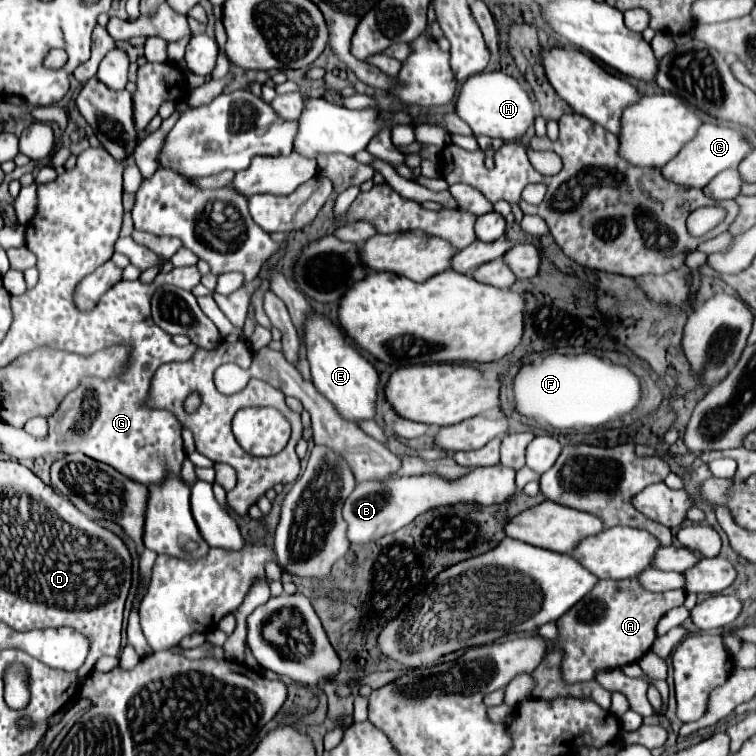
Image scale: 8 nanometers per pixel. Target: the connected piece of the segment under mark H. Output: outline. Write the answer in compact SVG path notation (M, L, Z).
M492 71L492 73L478 73L472 75L460 89L456 99L456 115L466 121L474 135L488 135L500 137L504 141L518 137L528 131L534 123L534 105L528 93L520 87L516 79L506 73Z

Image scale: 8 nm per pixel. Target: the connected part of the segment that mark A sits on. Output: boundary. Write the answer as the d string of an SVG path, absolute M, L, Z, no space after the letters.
M636 579L598 581L596 587L580 599L580 603L576 603L576 607L558 619L558 649L564 655L564 679L568 683L590 681L600 669L624 667L626 663L634 663L644 657L656 639L656 623L664 617L664 613L680 607L684 597L686 593L682 589L664 593L646 591Z

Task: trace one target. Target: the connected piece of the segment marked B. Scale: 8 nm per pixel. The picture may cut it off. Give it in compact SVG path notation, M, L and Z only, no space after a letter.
M502 463L492 465L492 467L474 467L470 473L458 477L458 479L444 479L442 475L428 473L428 475L410 475L410 477L394 477L390 481L368 481L368 483L358 483L352 495L346 499L342 515L348 523L348 539L350 543L368 543L372 539L380 539L388 533L394 533L402 529L404 525L412 523L418 515L446 507L446 505L458 505L458 503L478 503L478 505L496 505L512 499L518 493L516 481L514 481L516 471L512 467L504 467Z

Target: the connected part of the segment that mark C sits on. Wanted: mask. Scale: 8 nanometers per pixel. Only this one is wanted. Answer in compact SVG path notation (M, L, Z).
M702 123L696 131L696 137L692 141L688 141L674 159L670 159L664 167L660 167L660 171L662 171L662 177L672 183L702 189L720 171L730 169L730 167L734 169L740 163L740 159L744 159L744 155L748 155L748 151L752 151L752 147L748 145L748 141L742 137L740 131L726 127L726 125Z

